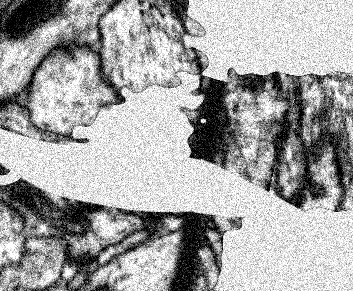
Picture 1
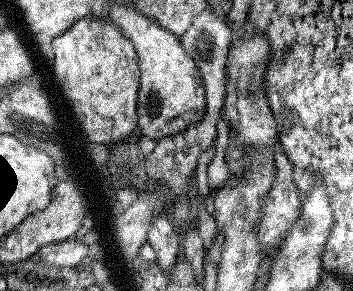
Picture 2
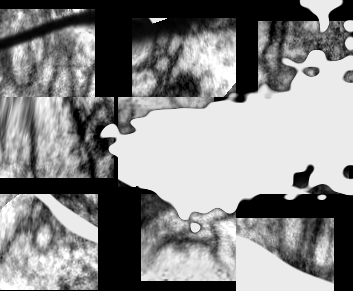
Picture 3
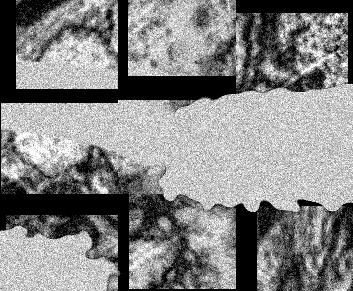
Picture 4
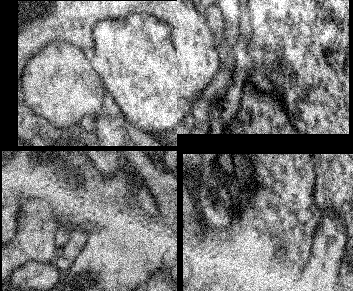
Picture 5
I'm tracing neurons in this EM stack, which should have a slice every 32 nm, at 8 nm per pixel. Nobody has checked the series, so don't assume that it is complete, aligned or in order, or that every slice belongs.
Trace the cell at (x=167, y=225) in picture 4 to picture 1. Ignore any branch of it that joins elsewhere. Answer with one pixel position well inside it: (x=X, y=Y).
(x=175, y=222)

